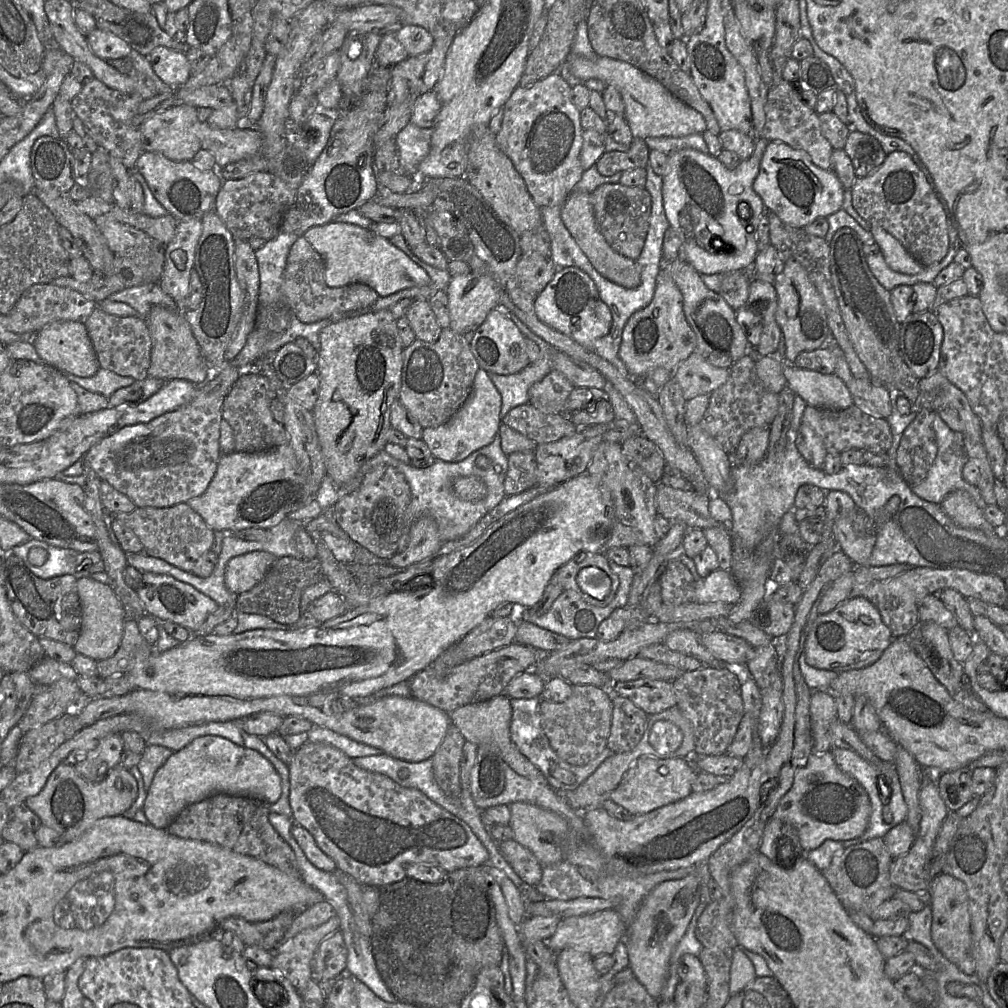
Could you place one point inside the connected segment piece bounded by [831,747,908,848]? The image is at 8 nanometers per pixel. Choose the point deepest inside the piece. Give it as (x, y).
(881, 781)

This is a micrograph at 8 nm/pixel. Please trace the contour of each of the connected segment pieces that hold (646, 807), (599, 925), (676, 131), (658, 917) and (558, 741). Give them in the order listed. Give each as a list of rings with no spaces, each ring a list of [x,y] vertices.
[[[640,756],[632,763],[608,798],[624,807],[632,816],[646,814],[689,796],[698,771],[690,758]]]
[[[607,909],[593,914],[561,919],[555,933],[545,943],[553,953],[558,953],[565,948],[572,948],[595,958],[600,955],[612,955],[624,934],[626,934],[626,925],[622,918],[615,909]]]
[[[568,55],[565,63],[575,77],[581,80],[598,79],[619,91],[624,102],[624,115],[633,138],[644,140],[648,137],[684,137],[702,134],[707,130],[701,113],[672,95],[658,80],[627,62],[598,55],[595,58],[569,58]]]
[[[689,874],[684,878],[666,880],[659,883],[643,900],[632,923],[627,927],[626,947],[629,967],[637,980],[646,991],[659,1000],[661,992],[669,976],[670,961],[673,950],[685,935],[691,918],[701,902],[701,879],[696,874]]]
[[[587,684],[573,685],[571,695],[563,702],[550,702],[541,698],[539,714],[542,730],[551,748],[571,765],[589,763],[607,746],[612,716],[609,689]]]

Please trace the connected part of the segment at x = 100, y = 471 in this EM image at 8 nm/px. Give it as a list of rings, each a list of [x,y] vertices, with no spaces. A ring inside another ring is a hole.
[[[225,363],[218,371],[213,372],[210,378],[205,383],[198,386],[196,390],[196,396],[191,402],[181,406],[177,410],[161,415],[160,417],[155,418],[154,420],[148,423],[140,423],[133,426],[128,426],[117,432],[112,433],[111,435],[103,438],[95,446],[93,446],[84,455],[82,462],[89,466],[102,481],[108,482],[117,491],[127,496],[136,505],[136,507],[154,507],[154,508],[172,507],[179,503],[186,503],[188,500],[202,495],[206,491],[211,480],[213,479],[217,470],[219,458],[222,455],[219,446],[220,423],[223,420],[222,405],[225,401],[225,398],[230,393],[232,386],[237,381],[238,377],[240,376],[243,370],[244,369],[240,369],[229,363]]]

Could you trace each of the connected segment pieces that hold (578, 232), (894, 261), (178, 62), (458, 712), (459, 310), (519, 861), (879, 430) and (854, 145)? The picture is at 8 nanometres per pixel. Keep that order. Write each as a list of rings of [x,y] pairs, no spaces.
[[[572,191],[561,205],[561,219],[577,245],[602,276],[624,288],[636,288],[640,285],[640,265],[636,260],[629,259],[615,252],[600,233],[595,221],[590,193]]]
[[[870,226],[875,242],[880,247],[887,265],[895,272],[914,275],[922,271],[922,266],[893,235],[879,226]]]
[[[158,46],[147,59],[157,76],[170,87],[180,87],[190,78],[190,65],[183,50]]]
[[[504,692],[489,700],[463,705],[449,713],[450,722],[456,726],[466,741],[479,745],[491,742],[498,746],[502,759],[516,773],[540,784],[547,784],[546,777],[532,764],[511,740],[510,726],[512,721],[512,707],[510,698]]]
[[[471,272],[466,275],[453,276],[447,285],[450,326],[456,333],[466,335],[473,333],[486,319],[489,312],[499,305],[499,288],[489,275]]]
[[[513,839],[500,842],[498,848],[521,880],[533,886],[539,883],[542,878],[542,865],[529,849]]]
[[[855,404],[844,410],[821,409],[807,406],[802,423],[810,426],[823,441],[827,452],[843,452],[849,449],[866,450],[879,447],[887,452],[892,445],[892,433],[886,419],[864,413]]]
[[[857,130],[850,131],[844,151],[850,157],[857,177],[874,172],[887,155],[876,138]]]

